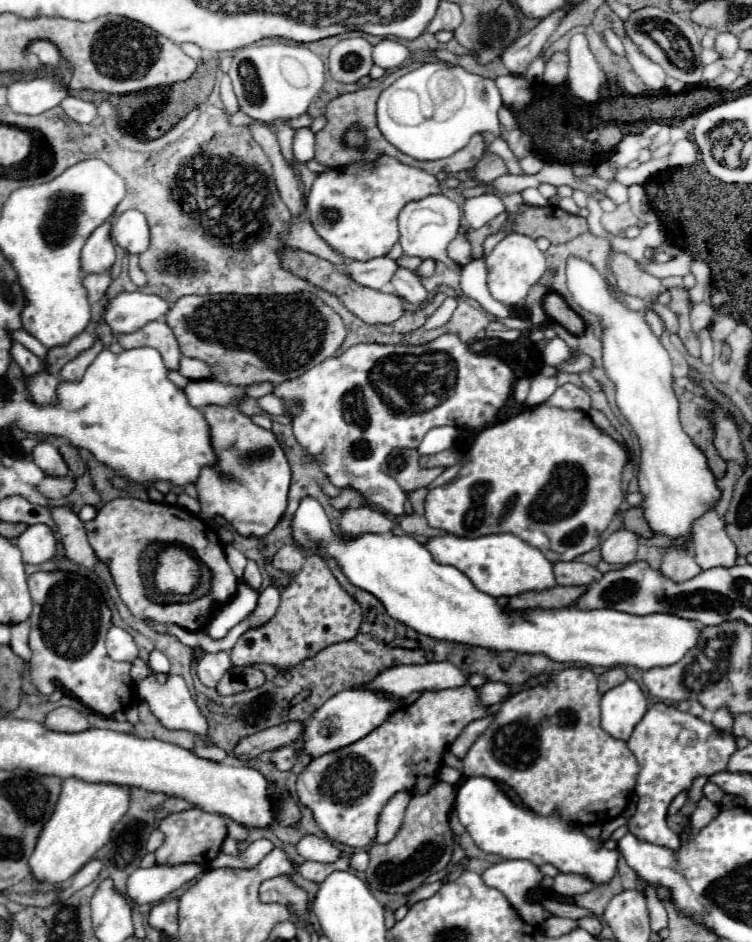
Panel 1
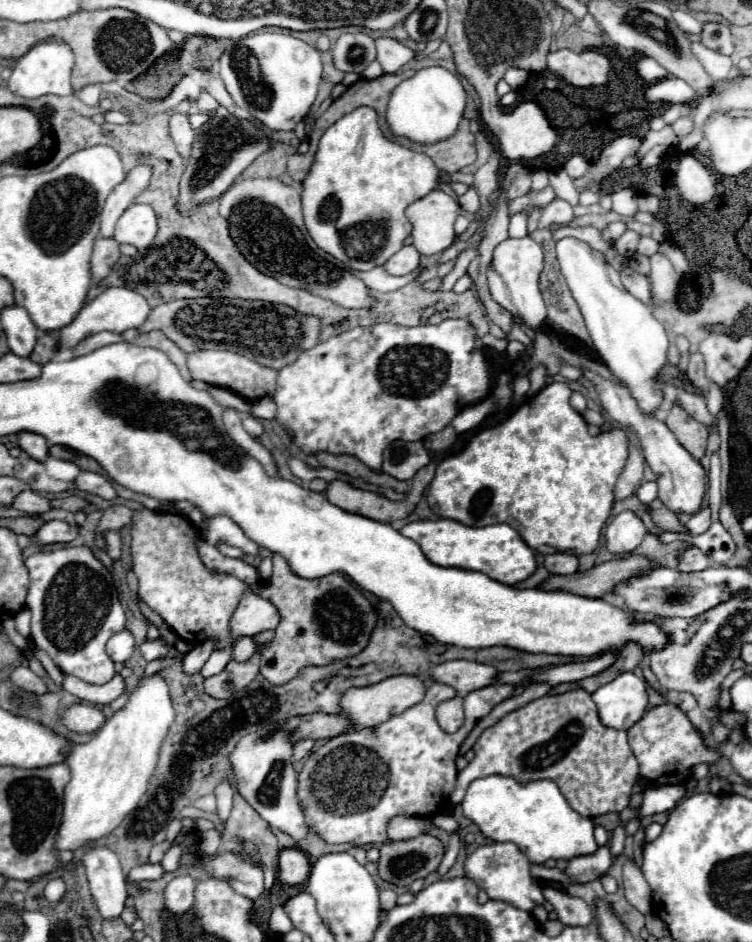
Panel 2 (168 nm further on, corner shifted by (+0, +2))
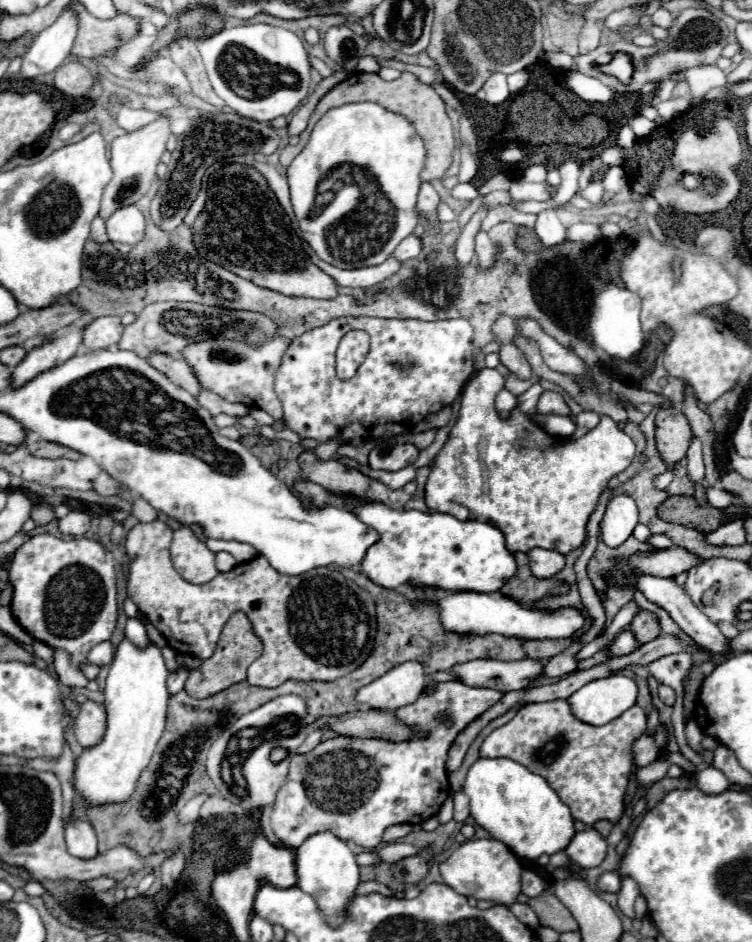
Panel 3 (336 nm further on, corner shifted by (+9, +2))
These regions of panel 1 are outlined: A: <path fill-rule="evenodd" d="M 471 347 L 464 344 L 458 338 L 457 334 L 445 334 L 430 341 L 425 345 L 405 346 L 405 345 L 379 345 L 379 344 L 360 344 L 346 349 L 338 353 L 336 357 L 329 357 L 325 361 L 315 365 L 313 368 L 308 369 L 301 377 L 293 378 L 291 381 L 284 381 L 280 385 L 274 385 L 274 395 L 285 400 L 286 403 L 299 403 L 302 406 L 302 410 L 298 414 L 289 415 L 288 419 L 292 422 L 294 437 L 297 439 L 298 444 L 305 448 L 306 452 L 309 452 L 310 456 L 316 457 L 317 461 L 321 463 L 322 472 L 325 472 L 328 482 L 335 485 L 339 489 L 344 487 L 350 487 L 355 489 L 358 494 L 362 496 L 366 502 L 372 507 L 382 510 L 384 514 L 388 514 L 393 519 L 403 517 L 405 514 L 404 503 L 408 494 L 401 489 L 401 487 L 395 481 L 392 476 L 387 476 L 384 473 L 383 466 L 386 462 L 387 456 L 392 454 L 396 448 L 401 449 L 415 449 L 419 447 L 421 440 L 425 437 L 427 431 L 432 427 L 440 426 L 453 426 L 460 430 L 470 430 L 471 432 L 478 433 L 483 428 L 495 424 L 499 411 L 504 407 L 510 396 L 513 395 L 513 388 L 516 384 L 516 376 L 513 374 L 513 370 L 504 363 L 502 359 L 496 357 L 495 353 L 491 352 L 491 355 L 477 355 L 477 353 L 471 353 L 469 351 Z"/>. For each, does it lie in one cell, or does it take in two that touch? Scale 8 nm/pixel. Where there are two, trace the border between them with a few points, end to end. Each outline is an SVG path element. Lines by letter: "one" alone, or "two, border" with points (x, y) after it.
A: one

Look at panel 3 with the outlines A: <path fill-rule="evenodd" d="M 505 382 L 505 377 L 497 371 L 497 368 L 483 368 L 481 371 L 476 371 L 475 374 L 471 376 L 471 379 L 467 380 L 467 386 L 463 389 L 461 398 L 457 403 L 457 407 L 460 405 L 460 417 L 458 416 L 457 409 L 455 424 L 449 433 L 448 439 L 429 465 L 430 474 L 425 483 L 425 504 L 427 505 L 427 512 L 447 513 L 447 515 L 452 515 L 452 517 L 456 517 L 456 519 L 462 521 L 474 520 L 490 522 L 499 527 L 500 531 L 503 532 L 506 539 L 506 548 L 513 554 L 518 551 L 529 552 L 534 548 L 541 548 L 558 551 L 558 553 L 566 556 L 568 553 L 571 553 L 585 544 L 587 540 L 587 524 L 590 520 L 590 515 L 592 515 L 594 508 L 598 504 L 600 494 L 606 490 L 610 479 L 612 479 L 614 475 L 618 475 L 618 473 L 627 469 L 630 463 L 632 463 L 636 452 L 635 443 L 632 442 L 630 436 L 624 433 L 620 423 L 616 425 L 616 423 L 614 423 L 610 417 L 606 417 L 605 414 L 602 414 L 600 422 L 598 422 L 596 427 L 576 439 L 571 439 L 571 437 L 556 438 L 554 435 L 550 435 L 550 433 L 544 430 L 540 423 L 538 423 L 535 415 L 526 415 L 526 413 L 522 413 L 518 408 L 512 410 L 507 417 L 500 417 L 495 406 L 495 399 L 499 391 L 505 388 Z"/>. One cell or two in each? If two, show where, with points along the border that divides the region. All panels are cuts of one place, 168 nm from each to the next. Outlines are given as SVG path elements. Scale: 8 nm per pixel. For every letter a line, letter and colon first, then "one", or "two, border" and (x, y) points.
A: one

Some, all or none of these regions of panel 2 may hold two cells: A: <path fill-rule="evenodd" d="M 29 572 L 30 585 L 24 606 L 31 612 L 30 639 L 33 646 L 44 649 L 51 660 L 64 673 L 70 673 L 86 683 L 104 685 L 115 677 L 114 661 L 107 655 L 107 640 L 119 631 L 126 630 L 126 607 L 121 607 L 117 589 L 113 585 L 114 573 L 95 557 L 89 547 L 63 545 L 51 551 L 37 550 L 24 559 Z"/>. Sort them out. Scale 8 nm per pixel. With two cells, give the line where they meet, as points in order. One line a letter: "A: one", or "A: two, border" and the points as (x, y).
A: one

